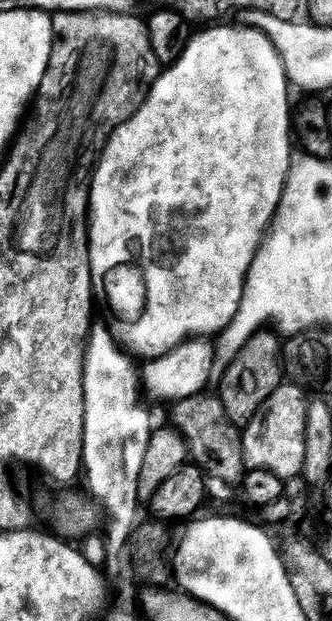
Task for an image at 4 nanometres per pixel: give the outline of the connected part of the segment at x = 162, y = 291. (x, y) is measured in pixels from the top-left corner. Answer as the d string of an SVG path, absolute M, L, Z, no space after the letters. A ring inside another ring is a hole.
M221 24L212 25L210 27L212 30L207 30L204 34L196 33L189 45L187 45L186 52L175 61L174 66L164 69L160 73L159 79L155 82L155 87L151 89L151 94L145 100L143 107L128 122L121 124L121 128L117 128L111 133L111 138L107 141L107 147L99 156L95 173L91 175L91 209L89 211L89 249L87 256L88 260L91 261L91 282L95 285L96 299L103 299L103 274L109 270L111 262L115 262L119 258L129 258L143 270L145 284L147 284L147 294L149 294L149 284L151 282L157 280L157 286L159 286L157 288L157 302L147 302L143 306L141 316L133 324L121 324L116 318L110 319L109 334L111 338L128 355L135 358L154 360L165 356L170 350L176 350L182 342L189 342L193 338L218 336L223 333L224 328L237 316L237 308L241 304L243 289L247 283L247 273L257 256L259 245L263 243L267 231L271 229L271 222L275 218L275 210L279 207L279 201L287 183L287 173L291 167L293 157L293 151L291 151L291 142L293 146L293 105L291 106L291 98L287 95L289 83L281 56L276 52L272 42L254 26L250 24L244 24L243 27L219 25ZM151 242L161 244L161 246L165 246L163 242L167 242L167 246L179 248L179 250L173 250L173 258L177 258L177 260L187 258L185 262L189 264L191 274L181 274L181 276L175 274L173 276L171 272L147 272L149 256L145 256L145 252L139 250L139 248L141 248L141 244L151 244ZM127 244L133 244L135 248L129 248L129 250L121 252L121 248L125 248ZM179 308L187 308L187 312L191 308L193 312L199 312L199 318L187 318L189 320L187 324L175 324L173 320L177 320L175 316L177 316ZM133 338L143 338L143 340L139 340L139 346L137 346L133 342Z

